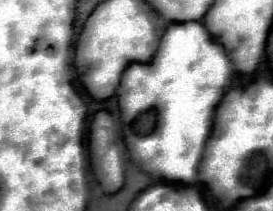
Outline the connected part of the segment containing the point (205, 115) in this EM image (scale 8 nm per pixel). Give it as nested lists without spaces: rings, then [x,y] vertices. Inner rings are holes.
[[[171,23],[161,37],[159,49],[151,63],[129,65],[117,89],[119,111],[123,117],[125,143],[131,161],[155,181],[171,185],[195,185],[197,167],[205,141],[213,131],[213,113],[221,97],[229,91],[233,79],[233,65],[229,55],[217,45],[203,23]],[[157,111],[157,123],[151,133],[137,135],[131,123],[137,115]]]

